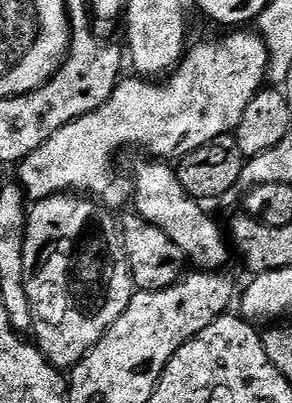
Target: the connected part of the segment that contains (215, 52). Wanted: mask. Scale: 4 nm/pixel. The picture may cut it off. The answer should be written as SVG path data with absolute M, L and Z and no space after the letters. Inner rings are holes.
M248 28L225 34L228 34L225 38L216 38L213 42L189 45L184 57L180 59L180 65L163 80L145 80L140 76L121 77L110 100L106 100L102 108L66 124L66 128L58 128L58 132L54 132L54 136L50 136L46 144L30 152L30 156L26 156L19 163L20 189L33 203L72 191L83 192L99 200L105 207L117 208L116 206L124 202L124 186L112 171L112 157L116 150L123 146L136 146L145 138L144 146L152 153L149 155L160 160L179 160L202 148L202 144L210 144L210 140L218 136L232 134L242 120L242 112L246 112L246 104L254 100L259 90L265 89L268 78L268 48L259 33L252 31L251 34Z

